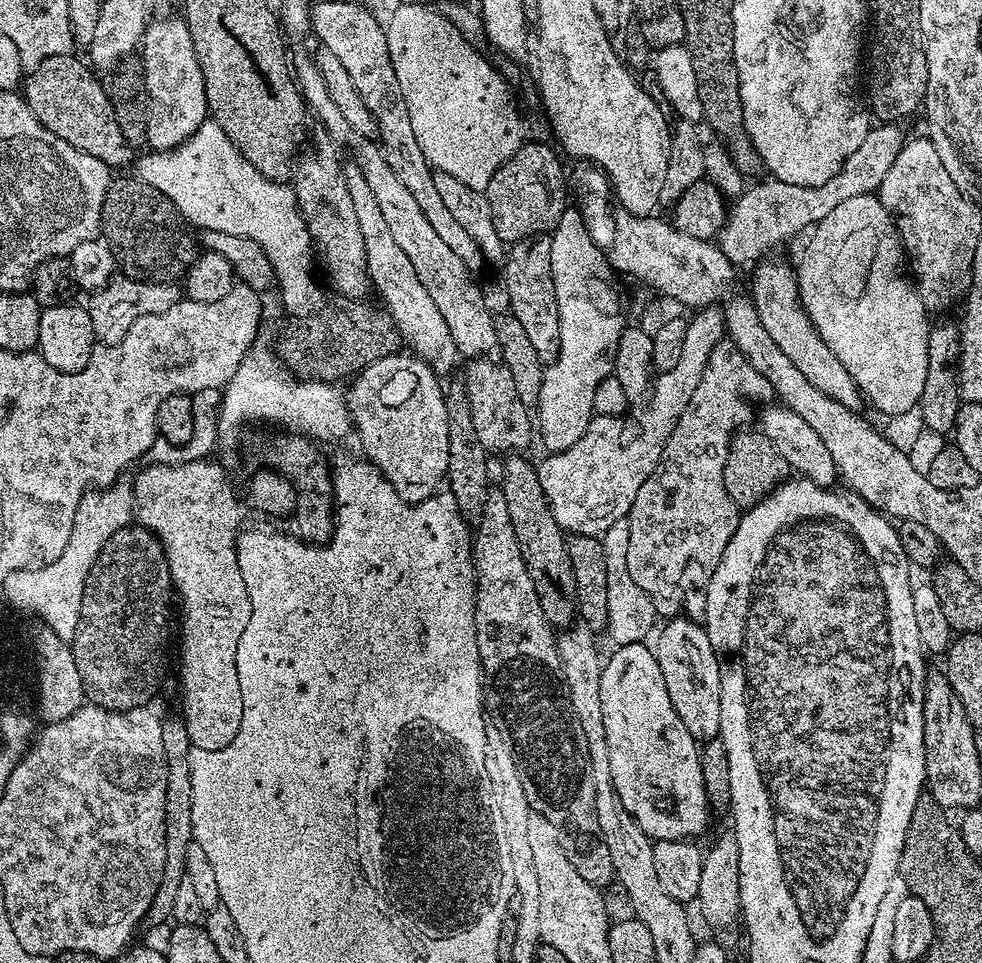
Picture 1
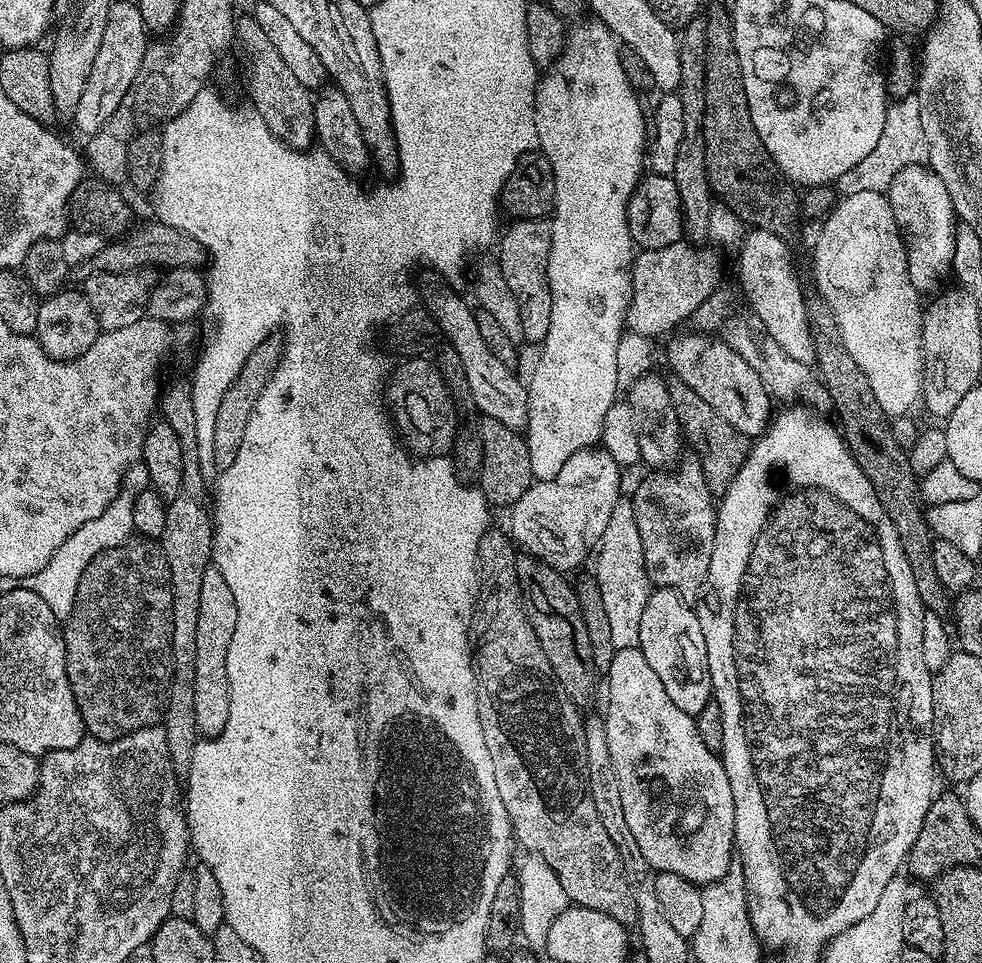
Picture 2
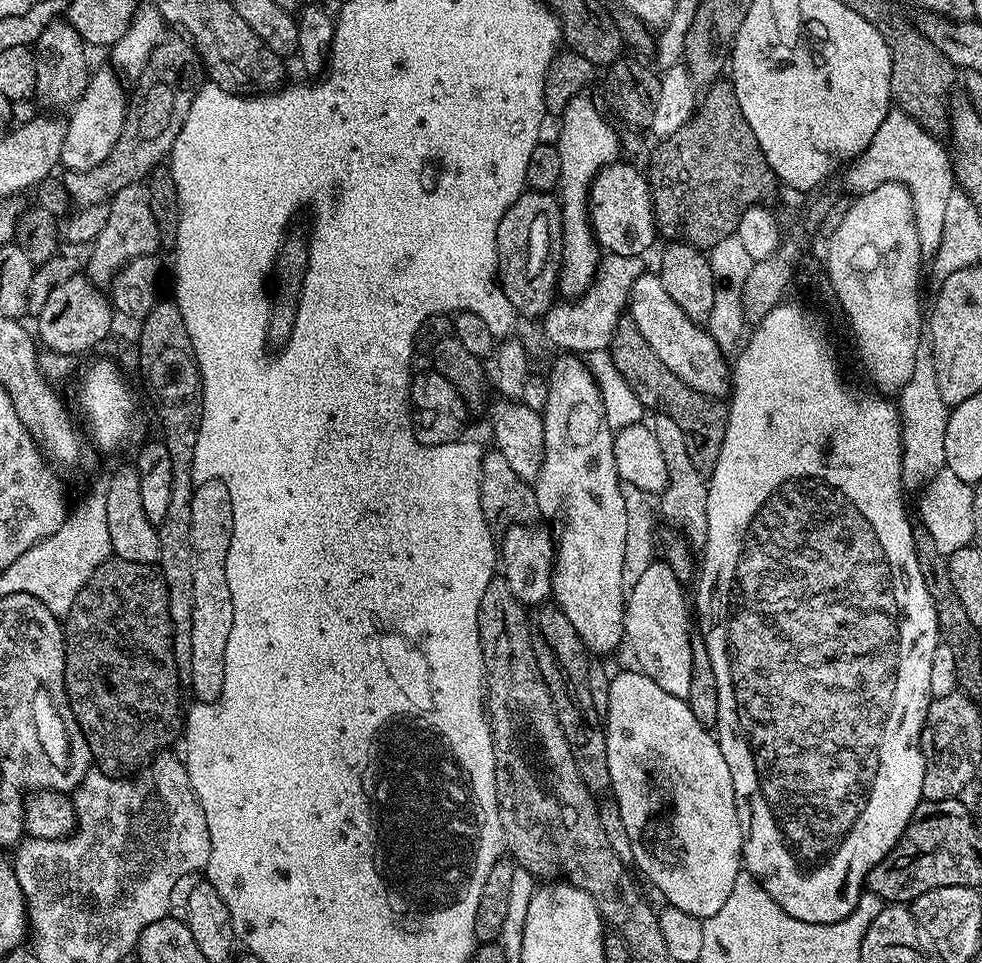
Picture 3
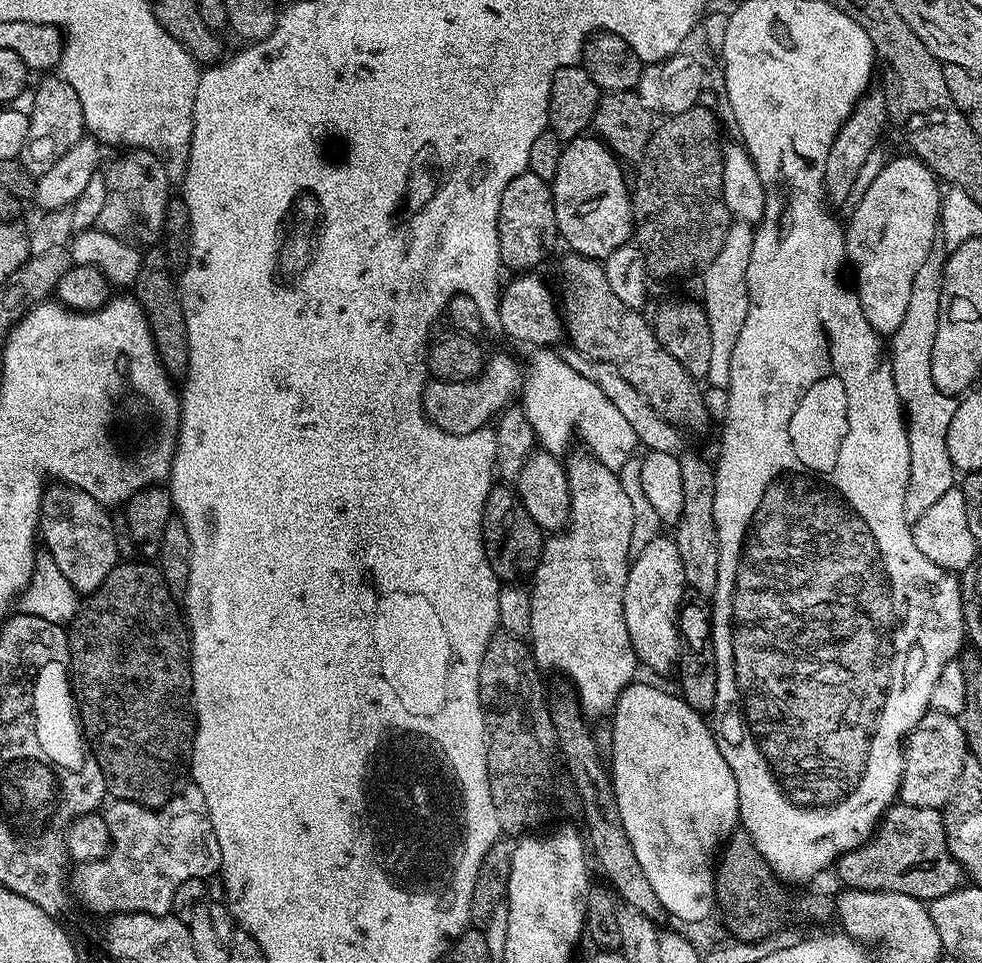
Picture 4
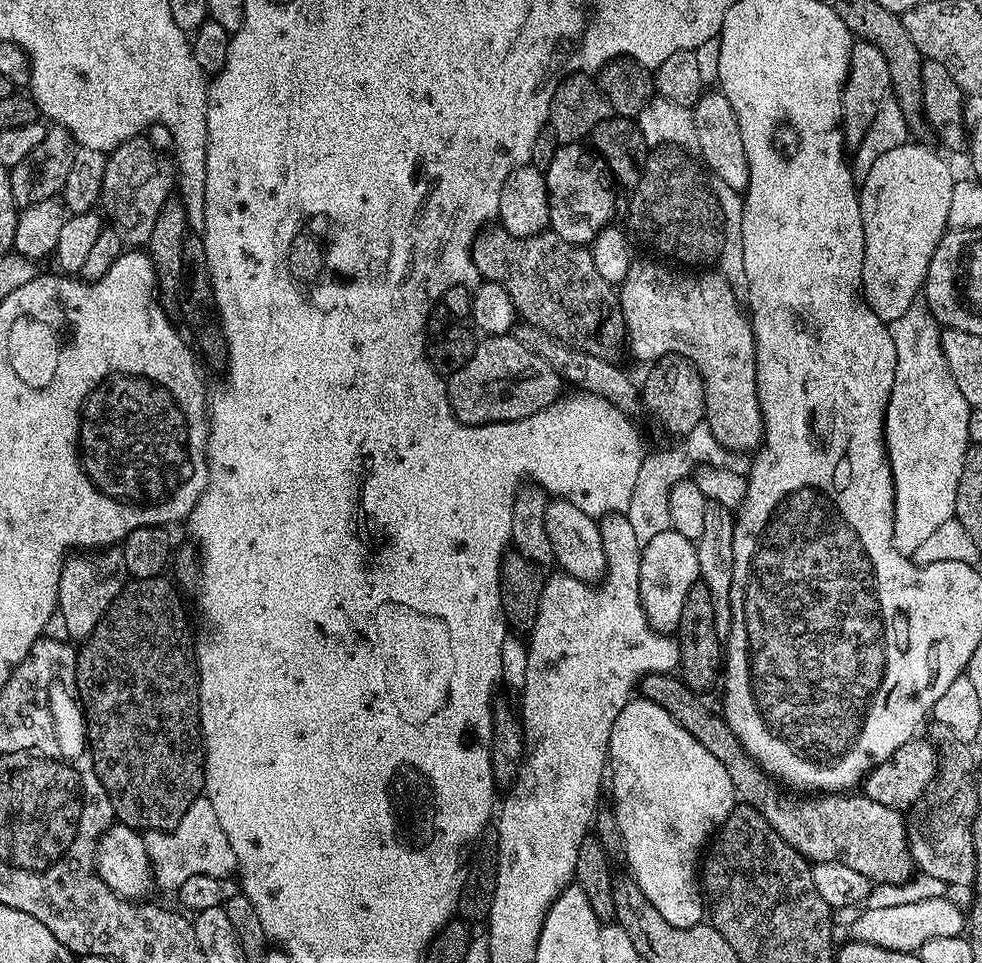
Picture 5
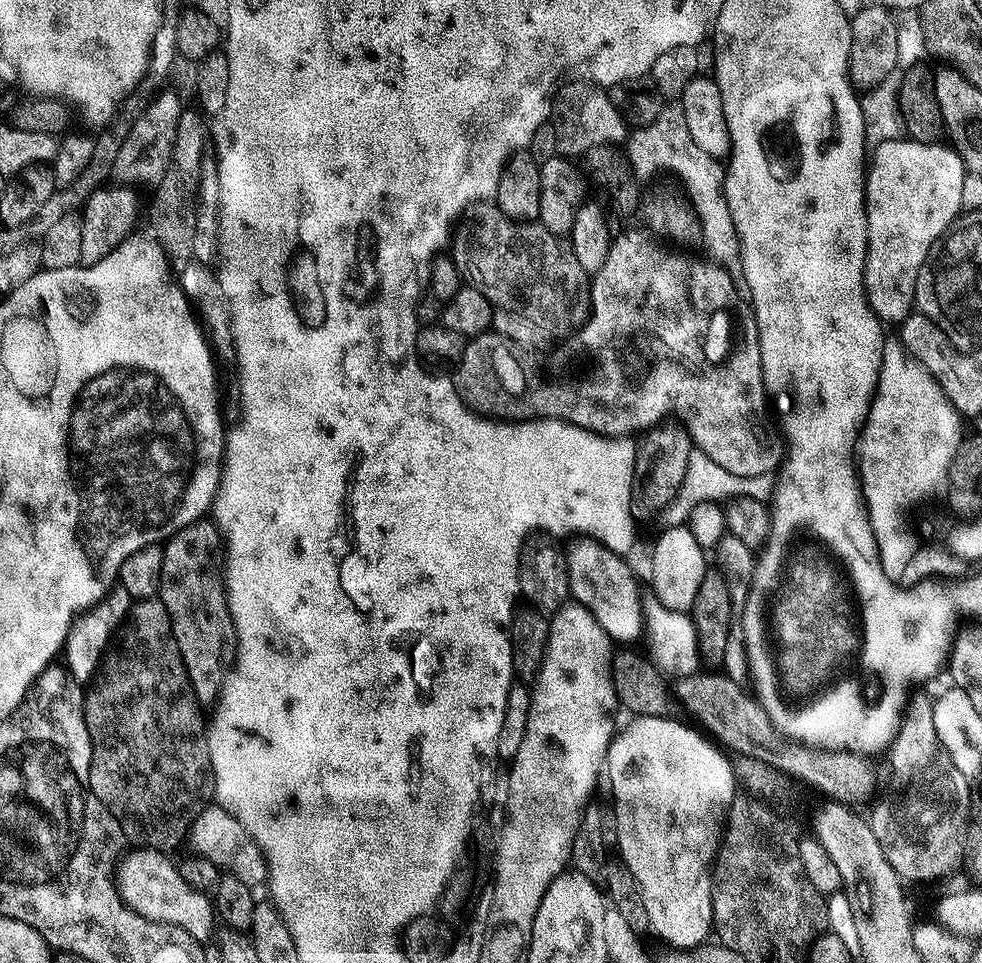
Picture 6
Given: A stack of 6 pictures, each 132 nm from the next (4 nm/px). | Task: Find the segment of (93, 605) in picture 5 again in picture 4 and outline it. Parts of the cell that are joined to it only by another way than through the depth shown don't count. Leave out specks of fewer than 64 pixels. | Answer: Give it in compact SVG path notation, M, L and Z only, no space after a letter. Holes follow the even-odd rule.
M52 482L40 500L39 539L48 547L47 555L58 566L66 582L77 593L91 594L118 563L116 534L112 530L109 509L99 504L81 488Z

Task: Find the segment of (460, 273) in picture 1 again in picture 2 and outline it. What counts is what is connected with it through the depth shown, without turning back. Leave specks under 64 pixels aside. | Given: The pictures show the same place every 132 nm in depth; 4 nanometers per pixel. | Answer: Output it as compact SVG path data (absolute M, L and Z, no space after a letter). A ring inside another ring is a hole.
M444 292L441 296L433 298L430 311L436 319L436 325L440 327L443 339L454 350L458 350L458 358L462 358L462 366L466 369L468 395L471 403L476 403L479 415L494 418L502 422L502 426L523 429L528 423L528 390L525 381L519 380L512 373L513 369L501 362L498 354L486 342L486 338L482 338L478 330L476 312L473 305L469 304L452 292Z

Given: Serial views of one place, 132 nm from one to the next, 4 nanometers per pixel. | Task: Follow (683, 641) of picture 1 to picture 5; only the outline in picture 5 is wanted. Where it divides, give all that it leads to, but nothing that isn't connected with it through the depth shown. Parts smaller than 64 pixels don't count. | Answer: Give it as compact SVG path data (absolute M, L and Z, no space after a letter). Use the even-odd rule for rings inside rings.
M671 530L651 538L640 554L640 601L648 625L656 632L675 633L680 626L682 606L686 606L686 594L699 580L698 554L693 541Z

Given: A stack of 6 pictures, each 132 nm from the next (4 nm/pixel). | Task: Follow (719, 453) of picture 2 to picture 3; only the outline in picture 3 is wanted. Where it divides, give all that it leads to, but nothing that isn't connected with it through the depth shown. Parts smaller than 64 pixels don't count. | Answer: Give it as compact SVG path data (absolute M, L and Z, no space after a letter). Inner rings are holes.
M631 326L617 328L616 335L610 345L612 360L618 366L618 370L626 378L628 384L636 391L641 404L645 409L652 410L656 403L660 403L663 415L674 418L678 422L682 434L686 434L686 450L690 450L690 458L694 458L694 466L702 473L711 473L712 467L722 446L725 421L722 412L715 408L709 397L701 396L692 388L687 388L650 350L650 342L642 338L642 334Z

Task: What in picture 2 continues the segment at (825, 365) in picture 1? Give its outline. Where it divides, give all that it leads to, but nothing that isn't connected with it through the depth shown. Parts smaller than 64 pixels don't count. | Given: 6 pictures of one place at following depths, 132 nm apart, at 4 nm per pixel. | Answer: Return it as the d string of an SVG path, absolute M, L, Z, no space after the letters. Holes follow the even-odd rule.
M752 228L738 244L740 247L740 286L748 295L753 310L756 311L755 319L760 327L770 334L770 338L774 338L774 342L778 342L778 346L782 346L782 350L786 350L790 358L803 364L815 365L814 338L810 334L806 291L804 292L799 278L796 277L796 268L792 265L792 252L788 249L788 243L789 241L783 236L761 228Z

